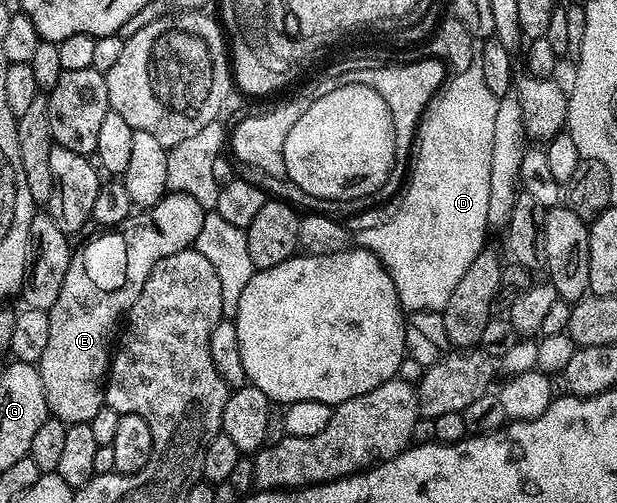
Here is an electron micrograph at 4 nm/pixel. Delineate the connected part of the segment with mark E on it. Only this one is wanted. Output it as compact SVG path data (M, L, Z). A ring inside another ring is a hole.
M169 191L153 207L148 208L147 213L134 214L120 227L97 233L101 235L95 236L86 247L73 251L67 277L63 277L63 289L59 289L59 297L48 312L51 334L39 364L43 393L46 394L46 403L52 418L61 419L66 425L89 423L95 413L99 413L99 409L105 406L105 385L111 362L111 348L123 320L128 316L131 305L139 301L139 293L143 293L143 285L147 285L147 277L153 266L163 257L171 257L171 253L187 251L194 246L206 212L207 208L199 205L195 197Z

